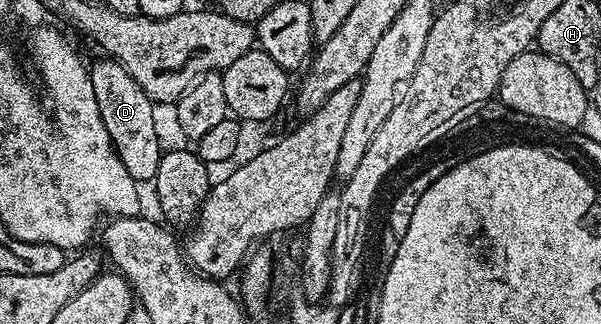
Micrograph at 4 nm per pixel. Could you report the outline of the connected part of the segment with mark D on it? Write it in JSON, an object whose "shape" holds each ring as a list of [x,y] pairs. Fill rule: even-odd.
{"shape":[[[101,56],[97,63],[92,63],[89,75],[91,88],[95,88],[95,100],[99,104],[99,116],[103,116],[107,136],[111,136],[111,144],[119,160],[123,160],[123,168],[131,172],[138,184],[152,183],[155,172],[159,172],[159,160],[163,153],[163,145],[157,139],[157,118],[153,115],[155,104],[147,92],[135,84],[131,72],[108,56]]]}

